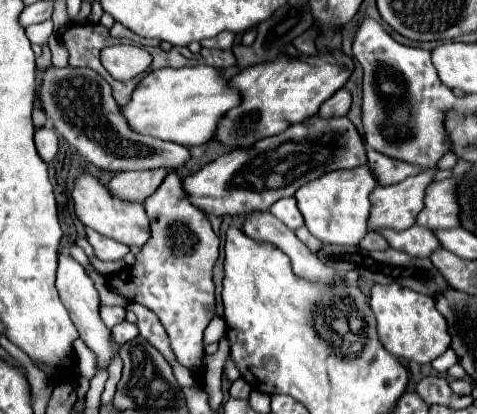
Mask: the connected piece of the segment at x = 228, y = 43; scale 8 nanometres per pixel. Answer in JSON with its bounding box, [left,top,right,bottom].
[202,32,234,50]

